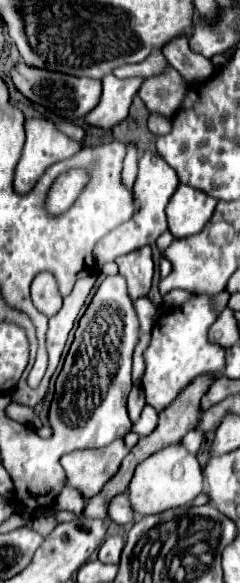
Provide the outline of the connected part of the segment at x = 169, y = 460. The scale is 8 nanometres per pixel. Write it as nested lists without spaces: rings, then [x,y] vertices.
[[[173,444],[169,448],[159,450],[157,454],[149,456],[143,460],[135,476],[129,484],[129,496],[131,504],[137,510],[137,516],[147,516],[147,514],[159,514],[169,508],[179,508],[189,504],[195,496],[203,492],[203,476],[201,476],[201,466],[193,454],[187,452],[183,444]]]

